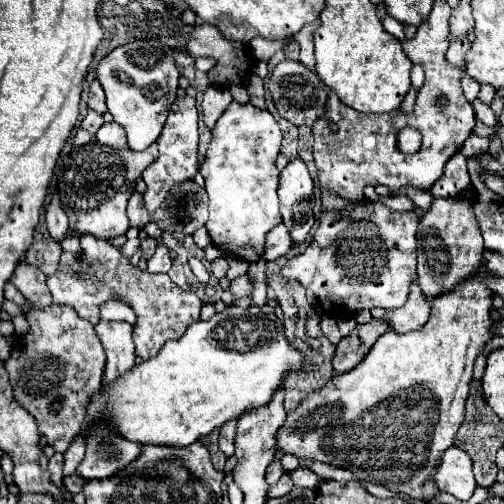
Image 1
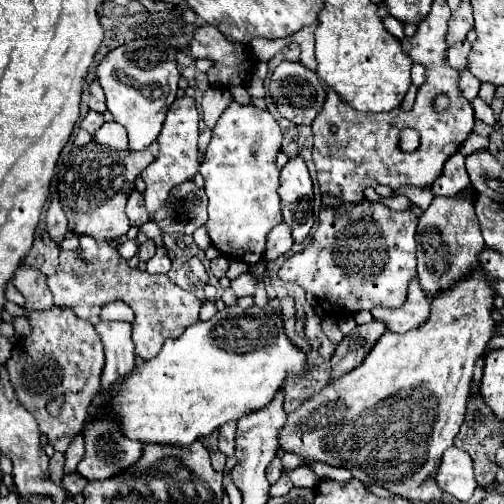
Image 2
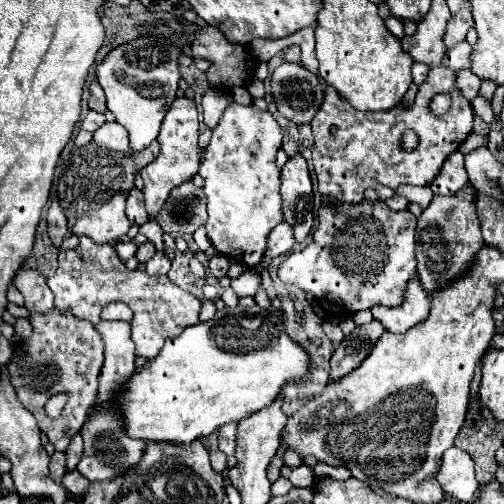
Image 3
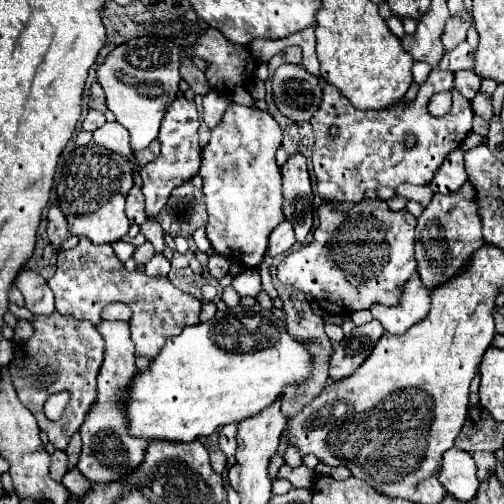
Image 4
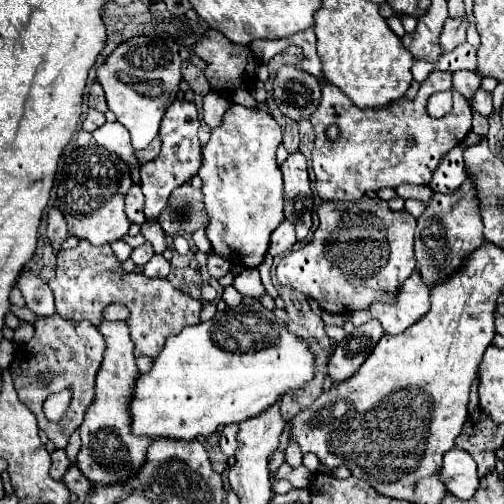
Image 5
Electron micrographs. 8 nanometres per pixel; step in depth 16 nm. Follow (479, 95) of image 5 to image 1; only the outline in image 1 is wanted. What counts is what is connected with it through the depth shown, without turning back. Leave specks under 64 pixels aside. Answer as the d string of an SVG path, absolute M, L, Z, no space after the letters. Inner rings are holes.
M474 100L472 106L474 106L474 110L476 110L476 118L478 118L478 120L482 120L482 122L488 124L488 126L496 126L496 124L498 124L498 122L496 122L496 116L494 116L494 112L492 112L492 108L490 108L488 104L482 104L482 100Z

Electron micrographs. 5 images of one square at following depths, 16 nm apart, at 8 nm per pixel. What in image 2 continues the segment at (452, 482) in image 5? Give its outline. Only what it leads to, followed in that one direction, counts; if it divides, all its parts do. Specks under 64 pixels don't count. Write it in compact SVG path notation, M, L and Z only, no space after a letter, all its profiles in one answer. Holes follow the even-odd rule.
M452 446L448 448L448 452L444 452L442 456L442 464L436 472L436 482L440 484L440 488L448 494L452 494L454 498L468 502L474 494L474 490L478 488L478 482L474 478L474 462L472 458Z

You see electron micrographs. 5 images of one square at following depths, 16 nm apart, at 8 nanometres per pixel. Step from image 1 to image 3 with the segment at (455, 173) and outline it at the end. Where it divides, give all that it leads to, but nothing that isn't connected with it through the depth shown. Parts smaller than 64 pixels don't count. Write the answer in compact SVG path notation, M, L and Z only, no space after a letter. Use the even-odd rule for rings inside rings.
M452 152L448 160L444 160L444 168L438 172L436 180L430 184L434 194L454 194L468 182L468 174L464 170L462 152Z

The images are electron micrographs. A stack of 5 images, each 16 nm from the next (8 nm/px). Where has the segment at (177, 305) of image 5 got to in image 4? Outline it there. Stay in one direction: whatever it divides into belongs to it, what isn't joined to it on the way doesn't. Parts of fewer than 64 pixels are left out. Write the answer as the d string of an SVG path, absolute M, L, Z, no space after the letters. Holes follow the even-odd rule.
M80 240L74 250L60 250L56 274L48 280L48 286L54 292L56 310L62 316L72 316L74 320L90 320L94 326L100 324L100 314L106 304L126 304L132 310L128 324L132 342L136 344L136 356L156 358L168 336L180 334L184 326L200 324L200 300L182 290L176 290L168 278L150 278L140 270L126 272L110 244L94 246L90 240Z

